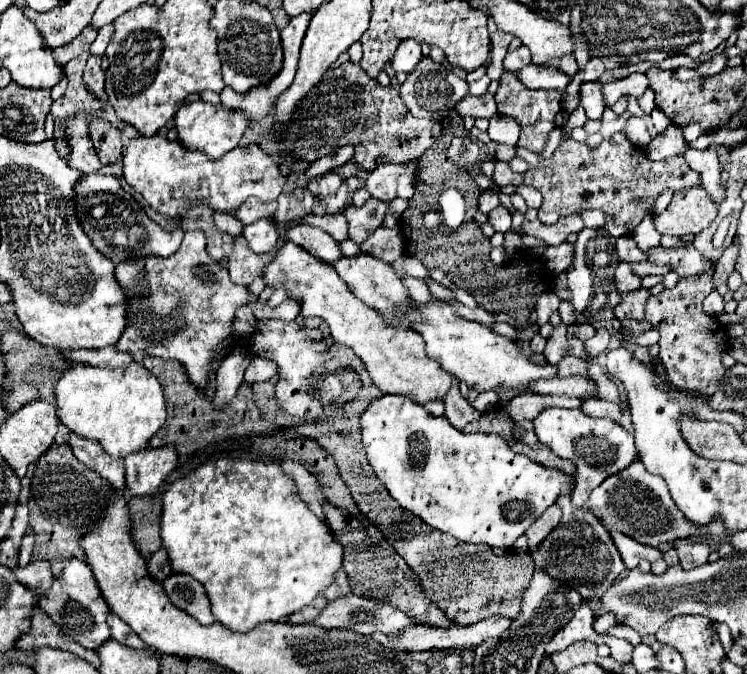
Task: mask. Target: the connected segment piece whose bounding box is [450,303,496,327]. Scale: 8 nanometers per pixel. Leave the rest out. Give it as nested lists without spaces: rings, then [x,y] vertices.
[[[450,303],[450,307],[452,307],[458,315],[462,315],[464,319],[478,321],[478,323],[482,323],[482,325],[486,325],[486,327],[496,323],[494,315],[490,315],[490,313],[488,313],[488,311],[484,311],[484,309],[468,309],[468,307],[464,307],[462,303]]]

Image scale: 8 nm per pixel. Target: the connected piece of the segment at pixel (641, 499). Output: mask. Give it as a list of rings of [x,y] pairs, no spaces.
[[[634,461],[626,467],[624,475],[610,475],[600,487],[596,487],[590,495],[592,513],[624,535],[636,539],[638,543],[658,547],[662,543],[672,543],[678,537],[692,537],[698,525],[688,521],[684,513],[672,501],[666,483],[660,475],[652,475],[640,461]]]

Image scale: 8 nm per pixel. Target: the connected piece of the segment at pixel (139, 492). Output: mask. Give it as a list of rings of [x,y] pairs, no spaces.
[[[158,447],[142,453],[132,453],[124,461],[128,493],[142,497],[154,495],[166,477],[176,469],[178,453],[174,447]]]

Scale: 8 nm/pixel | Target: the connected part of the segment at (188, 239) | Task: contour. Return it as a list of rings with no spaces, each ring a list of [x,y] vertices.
[[[186,231],[180,249],[168,257],[144,257],[116,265],[116,279],[128,293],[128,325],[118,349],[134,355],[142,365],[144,357],[176,359],[184,365],[188,379],[202,391],[214,371],[218,347],[228,337],[234,311],[252,301],[248,289],[230,281],[228,271],[206,253],[202,231]]]

